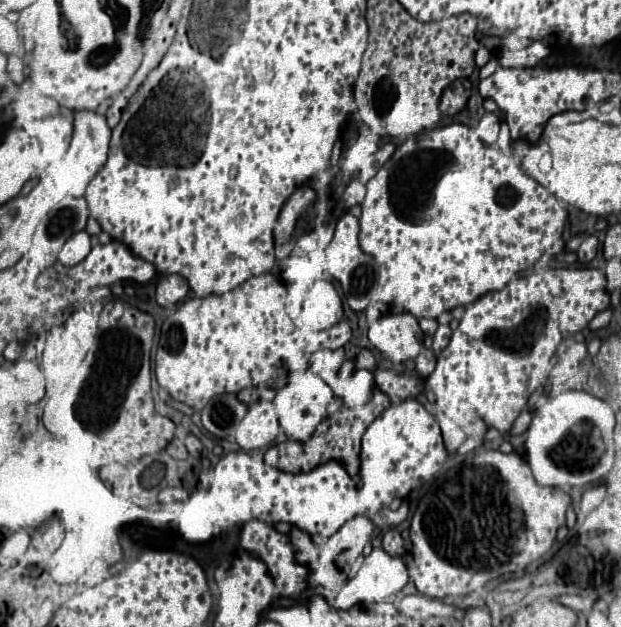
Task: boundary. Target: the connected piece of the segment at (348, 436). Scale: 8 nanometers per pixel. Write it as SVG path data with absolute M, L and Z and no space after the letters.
M376 385L372 389L370 401L360 407L358 411L350 411L350 409L342 409L340 413L336 413L334 417L322 421L318 425L318 429L314 431L314 435L308 441L286 441L286 443L278 443L274 447L270 447L266 451L266 463L270 463L272 467L280 469L280 471L288 471L288 473L300 473L300 471L310 471L312 467L326 463L330 459L342 461L350 471L350 475L358 481L358 457L360 457L360 437L366 431L366 427L384 411L390 407L390 397L380 391Z

